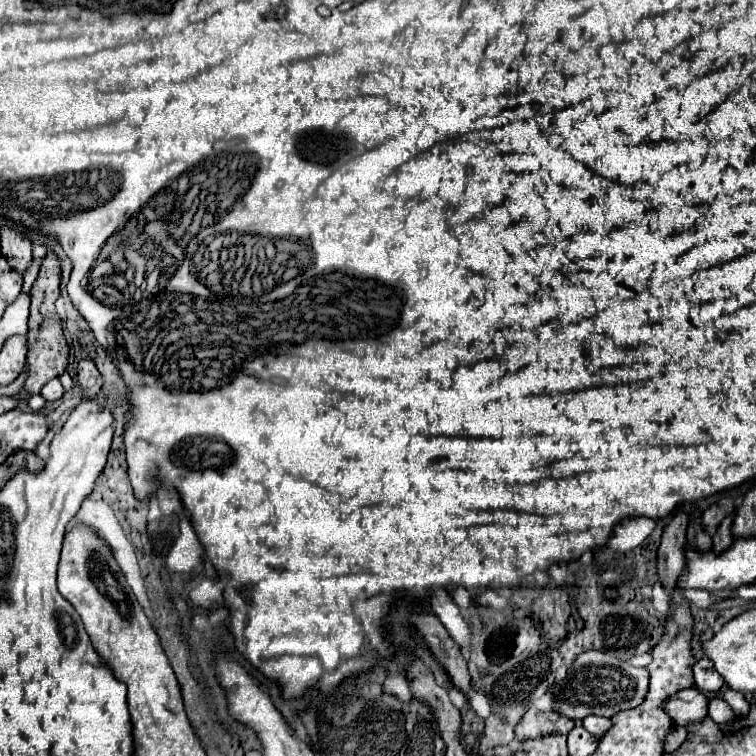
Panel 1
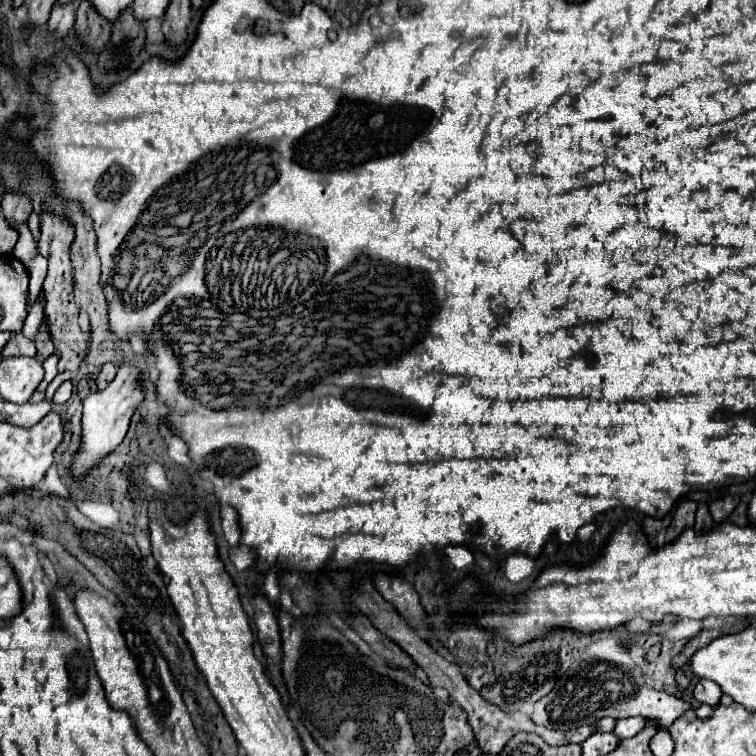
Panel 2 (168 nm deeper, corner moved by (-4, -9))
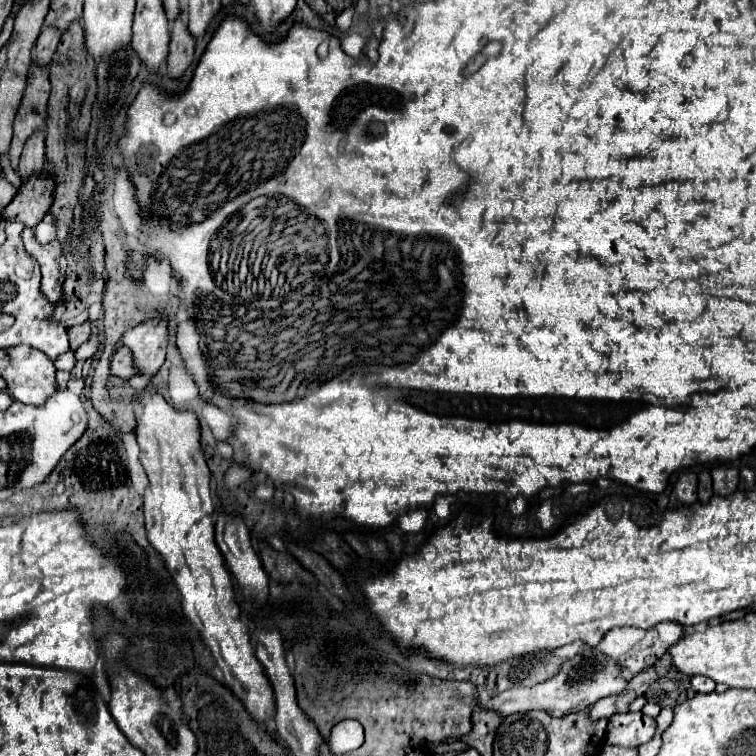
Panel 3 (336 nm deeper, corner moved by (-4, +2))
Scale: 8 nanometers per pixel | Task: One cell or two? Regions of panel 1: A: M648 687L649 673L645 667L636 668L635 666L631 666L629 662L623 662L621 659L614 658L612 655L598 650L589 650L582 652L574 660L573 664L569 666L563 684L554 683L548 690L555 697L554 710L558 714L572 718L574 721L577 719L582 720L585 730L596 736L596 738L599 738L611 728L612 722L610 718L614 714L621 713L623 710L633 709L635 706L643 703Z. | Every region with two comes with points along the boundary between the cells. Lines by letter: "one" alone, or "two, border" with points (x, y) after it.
A: two, border (609, 718), (592, 714), (587, 715), (582, 720)

